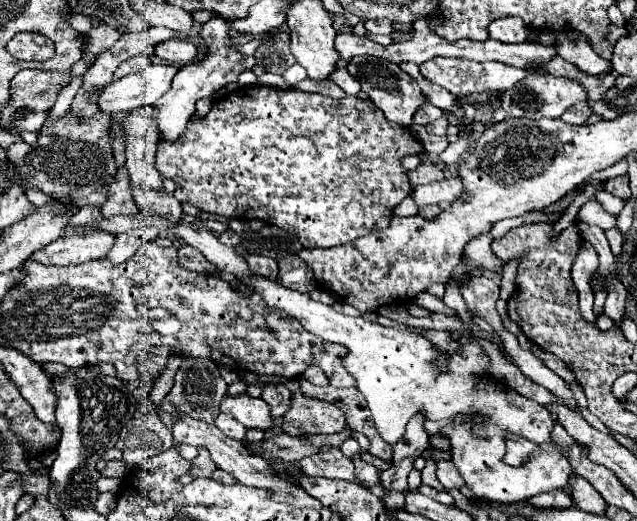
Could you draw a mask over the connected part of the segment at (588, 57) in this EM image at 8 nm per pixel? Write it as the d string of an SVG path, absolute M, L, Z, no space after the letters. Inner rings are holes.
M559 32L555 48L557 48L557 54L561 54L561 58L573 62L575 66L579 66L587 74L597 76L597 74L611 74L613 72L611 62L597 56L597 52L585 40L571 42L571 40L567 40L567 36L563 32Z

